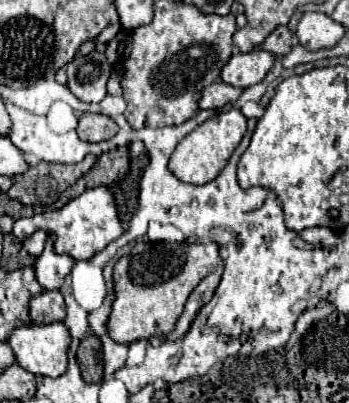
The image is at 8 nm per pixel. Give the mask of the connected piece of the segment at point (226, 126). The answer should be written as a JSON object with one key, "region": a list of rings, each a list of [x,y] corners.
{"region":[[[238,109],[216,113],[178,143],[170,159],[170,171],[184,183],[192,183],[192,185],[210,183],[228,165],[228,159],[238,147],[238,143],[242,141],[244,133],[246,133],[246,117]]]}

